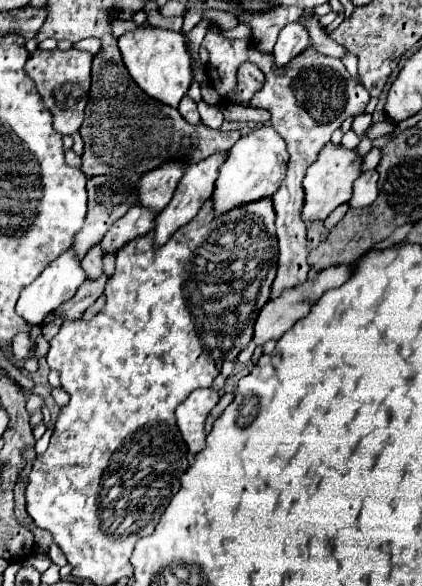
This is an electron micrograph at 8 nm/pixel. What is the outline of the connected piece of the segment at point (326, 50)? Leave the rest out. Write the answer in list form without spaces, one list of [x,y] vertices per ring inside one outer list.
[[[311,19],[311,21],[307,21],[305,25],[307,25],[309,35],[311,35],[311,45],[313,45],[319,53],[329,55],[329,57],[335,57],[335,59],[343,59],[343,57],[347,55],[347,49],[345,49],[343,45],[335,43],[333,39],[329,39],[329,37],[323,33],[323,29],[321,29],[321,25],[319,25],[317,19]]]

